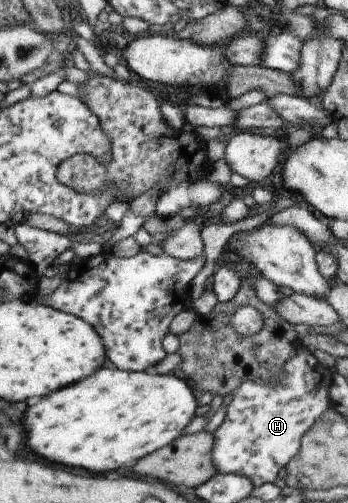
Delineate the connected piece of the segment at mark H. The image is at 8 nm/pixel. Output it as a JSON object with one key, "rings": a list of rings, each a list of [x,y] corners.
{"rings":[[[298,349],[284,365],[281,386],[273,387],[258,385],[256,382],[246,381],[233,392],[232,398],[225,409],[224,418],[212,432],[212,449],[210,459],[214,470],[222,475],[234,474],[248,477],[253,487],[264,482],[273,483],[276,474],[297,455],[300,438],[313,427],[316,420],[331,406],[328,398],[328,386],[332,381],[332,372],[323,368],[312,353]]]}

